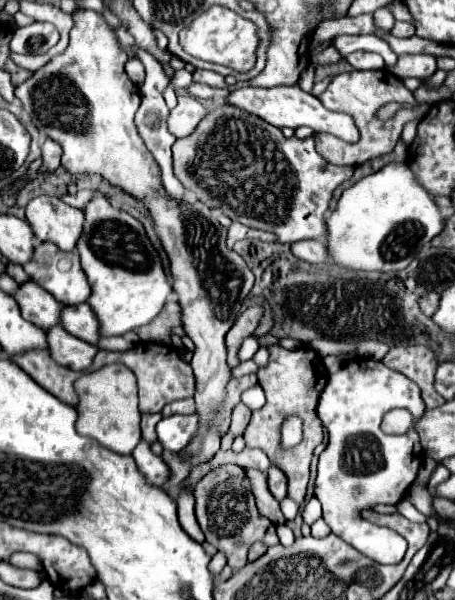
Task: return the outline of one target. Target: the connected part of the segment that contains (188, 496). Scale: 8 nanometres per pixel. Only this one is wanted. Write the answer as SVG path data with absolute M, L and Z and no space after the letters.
M186 487L178 493L178 519L182 529L198 543L204 543L204 533L194 517L194 487Z

